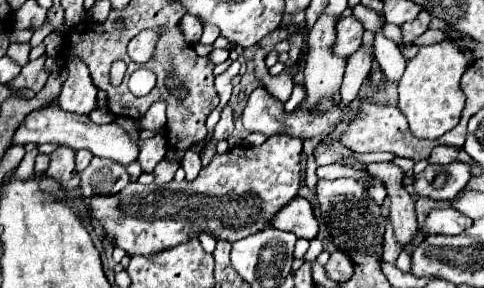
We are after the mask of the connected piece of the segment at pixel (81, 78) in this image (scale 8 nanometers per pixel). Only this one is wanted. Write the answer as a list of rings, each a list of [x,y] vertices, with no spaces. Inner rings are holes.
[[[74,59],[67,65],[68,78],[62,84],[62,92],[58,96],[60,108],[66,112],[76,114],[90,114],[98,108],[96,100],[96,86],[92,84],[92,78],[88,67],[80,60]]]

